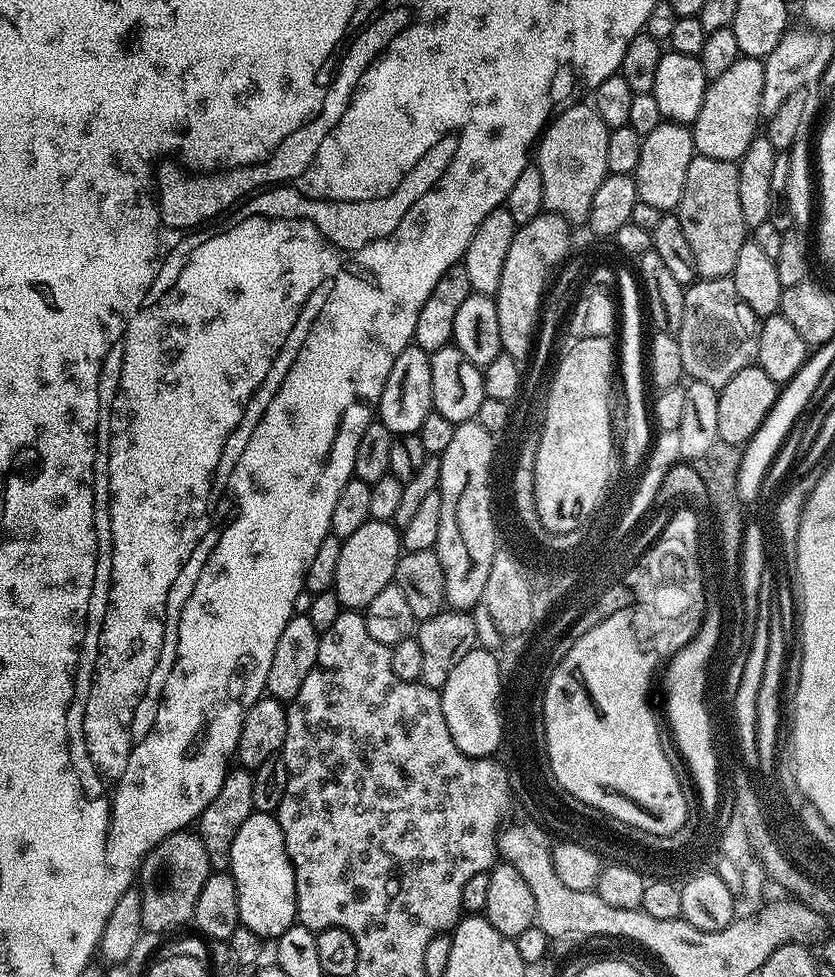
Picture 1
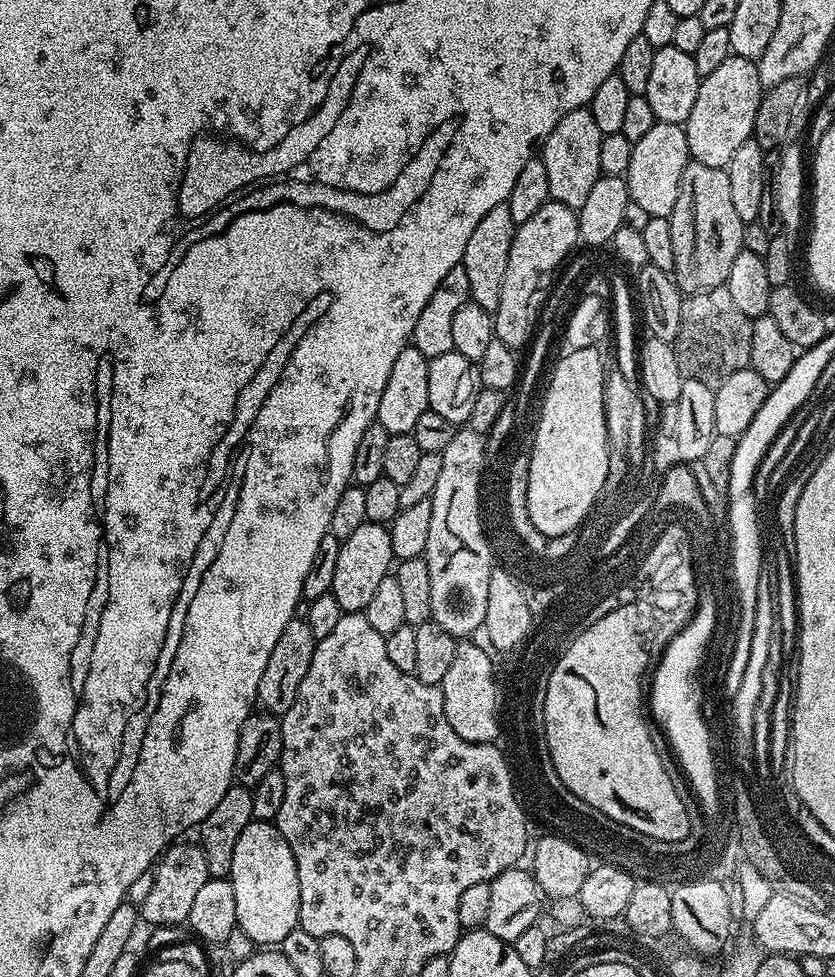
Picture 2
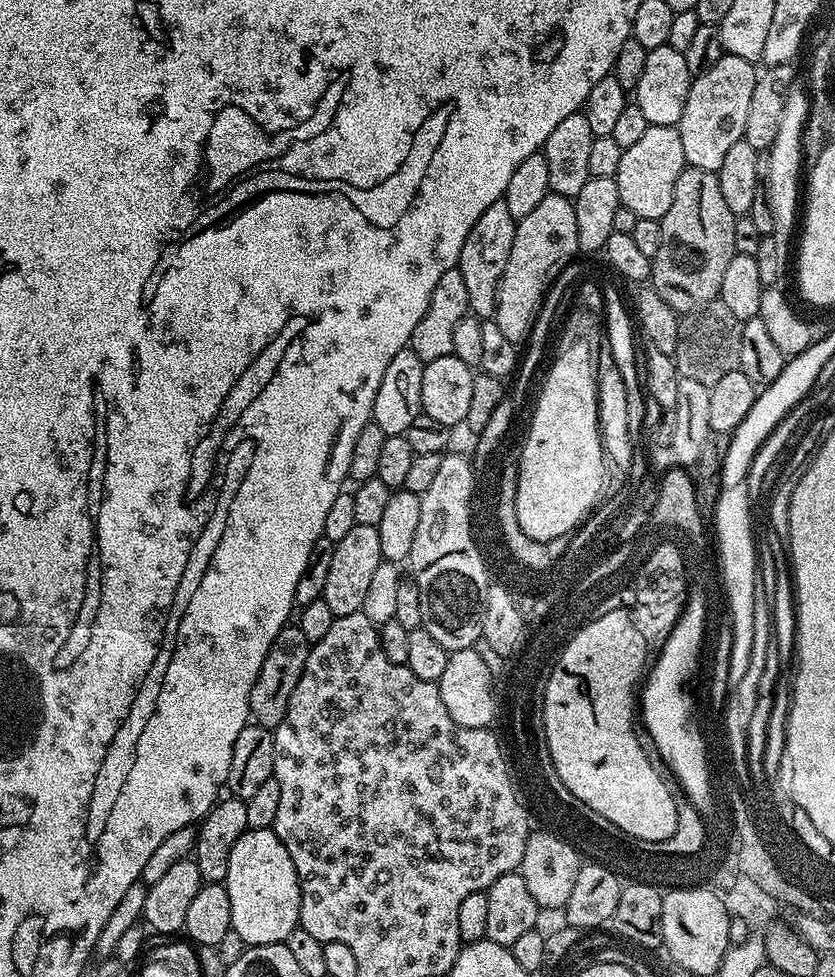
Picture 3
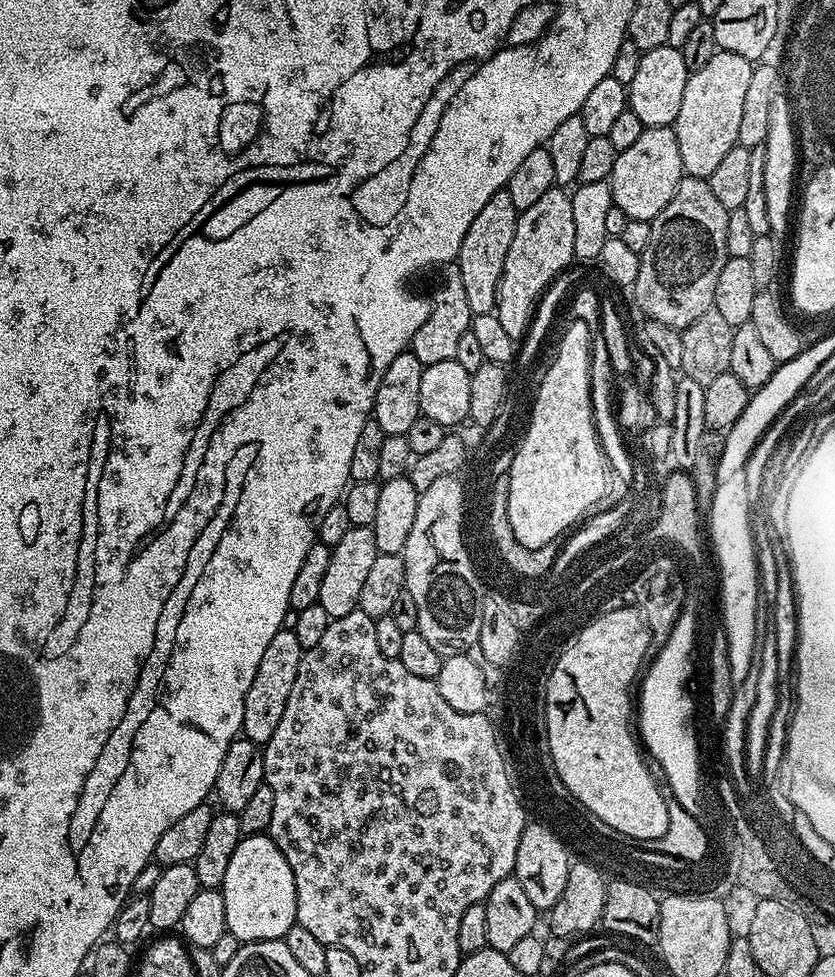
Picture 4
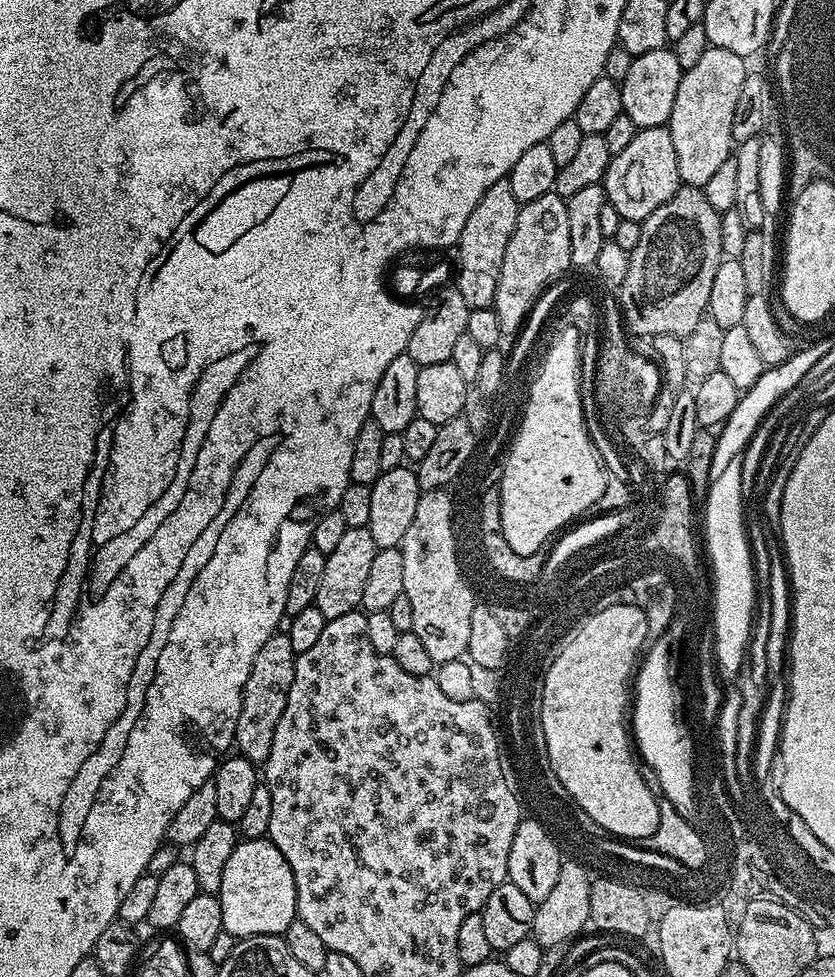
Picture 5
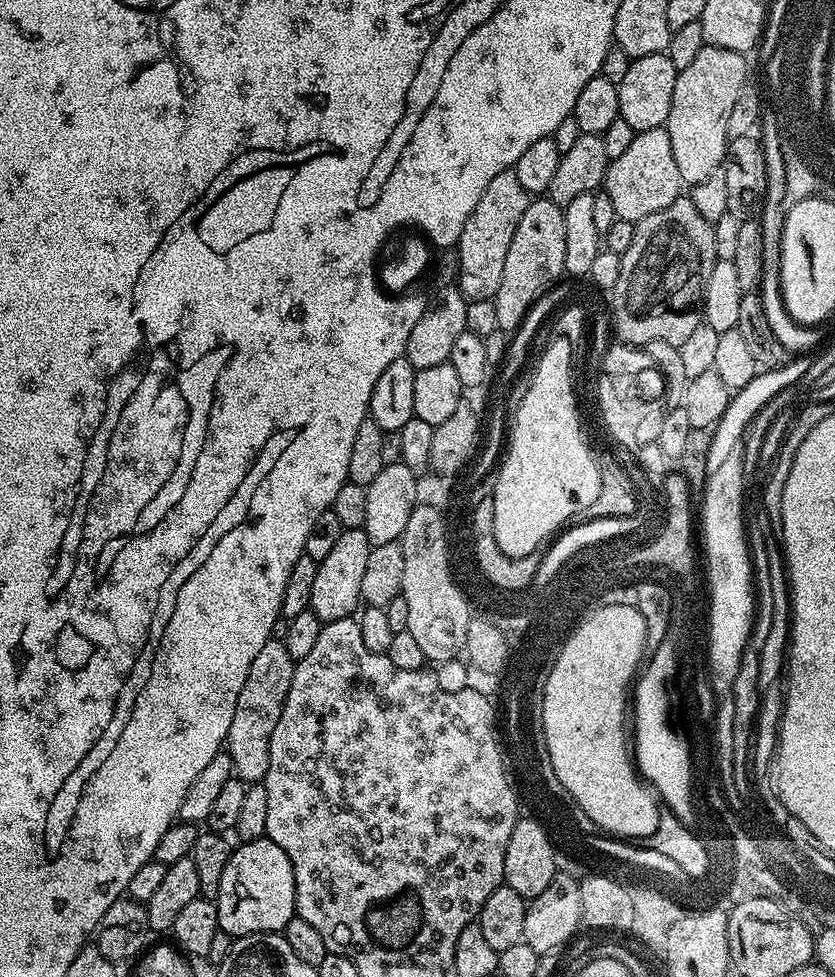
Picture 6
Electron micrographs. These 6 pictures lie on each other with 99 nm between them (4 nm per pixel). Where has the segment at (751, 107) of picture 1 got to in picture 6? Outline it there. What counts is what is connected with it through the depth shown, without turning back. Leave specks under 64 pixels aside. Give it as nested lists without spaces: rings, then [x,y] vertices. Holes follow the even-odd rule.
[[[705,46],[690,66],[676,73],[674,102],[670,102],[666,125],[674,163],[685,185],[703,182],[709,174],[721,171],[730,137],[728,124],[720,114],[720,48]]]

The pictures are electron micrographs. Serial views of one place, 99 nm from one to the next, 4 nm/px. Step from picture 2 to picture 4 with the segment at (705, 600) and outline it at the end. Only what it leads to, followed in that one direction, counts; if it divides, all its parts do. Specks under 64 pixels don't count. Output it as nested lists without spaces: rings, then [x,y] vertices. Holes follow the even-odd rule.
[[[685,606],[680,609],[680,616],[674,622],[666,642],[647,665],[642,676],[644,685],[640,688],[640,704],[638,700],[639,739],[647,755],[658,758],[664,771],[663,783],[668,784],[674,798],[683,801],[685,808],[691,811],[697,809],[696,765],[702,760],[702,748],[692,741],[687,730],[681,680],[684,680],[687,671],[688,657],[696,651],[696,612],[691,606]]]

